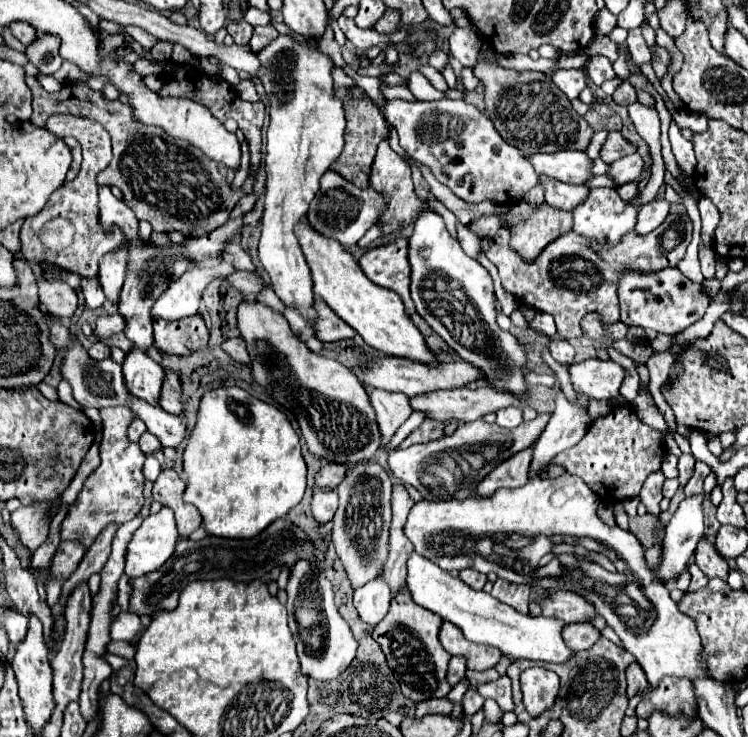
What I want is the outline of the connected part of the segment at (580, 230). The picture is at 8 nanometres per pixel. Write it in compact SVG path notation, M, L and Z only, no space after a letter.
M593 188L589 190L589 196L573 208L573 232L595 240L599 246L615 246L621 242L621 238L633 230L637 224L637 210L633 204L623 202L615 188Z

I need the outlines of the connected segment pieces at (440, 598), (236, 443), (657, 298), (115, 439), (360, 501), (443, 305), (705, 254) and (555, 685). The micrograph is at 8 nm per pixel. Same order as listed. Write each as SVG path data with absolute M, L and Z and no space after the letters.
M417 552L409 556L407 562L407 586L411 590L413 600L439 614L443 620L453 622L455 626L461 628L467 640L477 642L477 644L487 644L495 646L501 650L503 656L511 660L535 660L535 662L565 662L573 652L565 646L561 638L561 628L565 626L557 618L545 618L545 616L529 616L529 614L519 614L515 608L509 604L499 602L487 592L477 592L461 578L451 576L449 572L441 570L427 558L421 558Z
M207 390L183 452L183 472L187 474L183 500L199 510L207 534L253 538L301 502L307 470L299 436L279 408L255 398L239 414Z
M663 268L657 272L625 270L621 272L617 294L621 300L621 322L627 326L653 328L655 332L671 336L701 320L709 306L709 298L703 294L701 284L691 282L677 268Z
M103 408L99 410L103 418L103 442L99 446L101 454L101 464L95 472L89 474L85 480L85 486L75 500L75 504L69 506L61 526L59 526L59 536L61 540L77 540L85 546L85 550L91 548L95 538L109 526L109 524L125 524L141 510L143 506L143 464L145 464L145 454L141 452L138 443L129 442L125 430L129 422L133 420L133 414L125 408Z
M367 460L355 464L355 468L349 470L345 480L337 488L339 508L333 518L331 542L345 566L353 590L363 586L371 578L379 578L383 574L383 566L389 552L391 484L393 482L389 474L383 470L383 466L375 460Z
M425 210L419 214L409 236L409 264L411 264L411 298L421 318L469 364L481 368L499 390L515 390L525 394L523 382L525 352L521 344L495 324L493 280L489 272L473 258L469 258L461 244L451 236L441 214Z
M699 244L699 260L701 260L703 276L713 278L715 276L715 252L709 246Z
M525 670L521 674L521 690L527 712L537 716L553 704L559 692L559 677L551 670Z

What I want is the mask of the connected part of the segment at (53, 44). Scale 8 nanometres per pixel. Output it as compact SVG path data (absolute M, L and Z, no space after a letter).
M39 34L37 42L25 50L31 64L35 64L43 74L55 74L61 68L61 56L59 56L59 42L57 38L49 34Z

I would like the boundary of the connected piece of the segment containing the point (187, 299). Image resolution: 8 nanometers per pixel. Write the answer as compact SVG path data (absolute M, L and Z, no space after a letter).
M207 258L201 263L191 266L181 278L177 278L153 304L151 318L175 320L197 314L201 294L205 286L217 276L229 276L233 272L233 264L229 260Z

